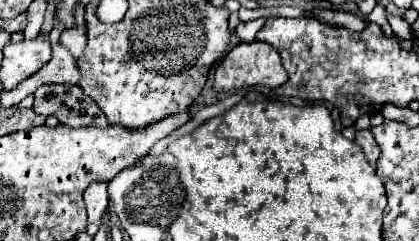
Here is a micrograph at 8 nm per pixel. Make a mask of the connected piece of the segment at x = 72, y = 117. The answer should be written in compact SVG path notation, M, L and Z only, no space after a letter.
M42 85L34 91L32 109L40 115L54 115L68 127L106 127L108 119L92 97L86 97L78 85Z

